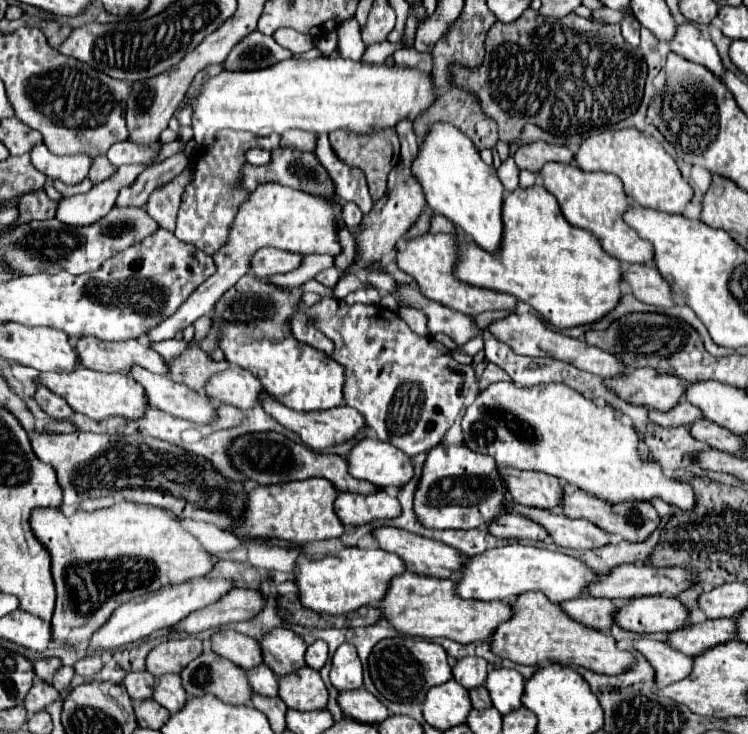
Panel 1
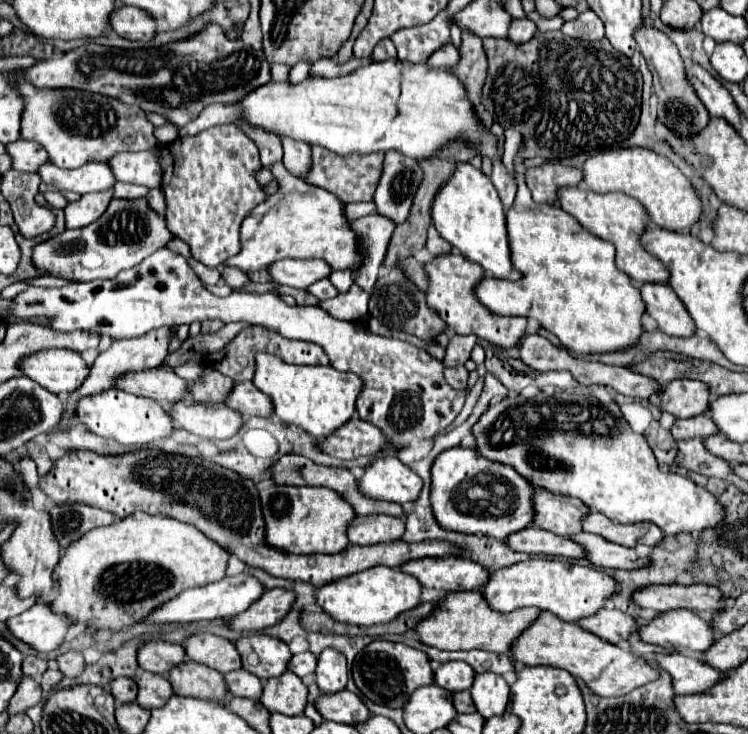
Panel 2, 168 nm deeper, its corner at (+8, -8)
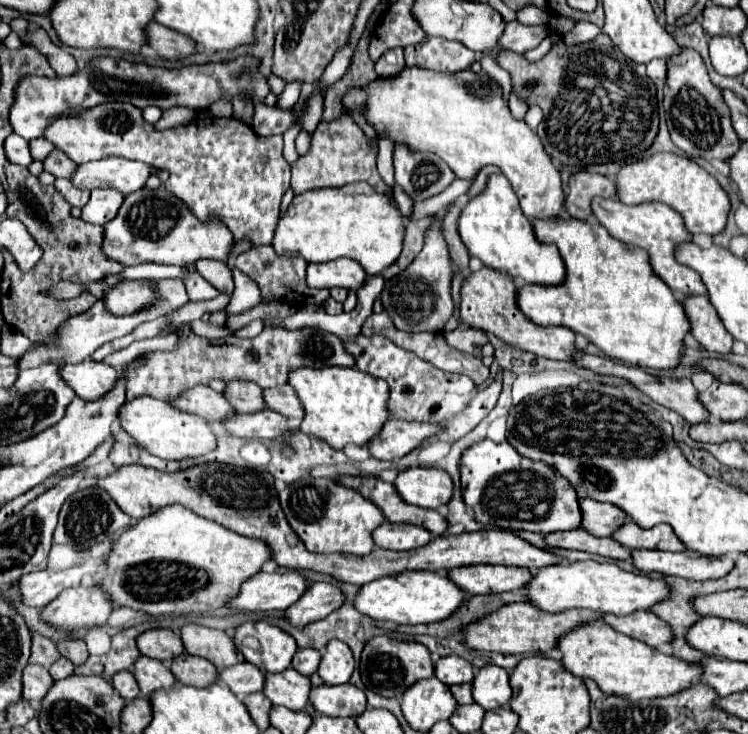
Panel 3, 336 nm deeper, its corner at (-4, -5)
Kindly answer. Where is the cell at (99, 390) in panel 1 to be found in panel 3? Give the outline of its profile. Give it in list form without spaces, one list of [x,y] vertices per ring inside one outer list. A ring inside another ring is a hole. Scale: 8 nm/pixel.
[[[140,395],[120,405],[118,423],[142,449],[162,459],[198,457],[212,451],[216,445],[216,435],[212,433],[206,419],[200,419],[200,415],[174,409],[170,403],[164,403],[160,399],[152,399],[146,395]]]

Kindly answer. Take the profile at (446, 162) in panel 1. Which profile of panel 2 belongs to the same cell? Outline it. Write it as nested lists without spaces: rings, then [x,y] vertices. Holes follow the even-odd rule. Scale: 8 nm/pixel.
[[[458,164],[452,178],[442,186],[432,204],[432,222],[440,236],[448,240],[460,254],[480,264],[486,276],[502,280],[520,280],[522,274],[514,270],[510,260],[510,244],[506,232],[506,212],[498,192],[488,176],[470,164]]]

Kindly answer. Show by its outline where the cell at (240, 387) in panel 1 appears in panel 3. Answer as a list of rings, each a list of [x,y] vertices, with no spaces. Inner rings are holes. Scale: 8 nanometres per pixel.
[[[284,385],[282,389],[264,389],[264,403],[268,409],[284,415],[286,419],[296,421],[296,425],[304,417],[302,403],[290,385]]]

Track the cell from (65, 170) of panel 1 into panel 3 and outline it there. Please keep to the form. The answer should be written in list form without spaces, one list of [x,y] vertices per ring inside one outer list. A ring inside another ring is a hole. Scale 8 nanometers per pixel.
[[[106,157],[100,161],[90,161],[78,165],[72,173],[70,181],[78,189],[96,189],[96,187],[110,187],[124,195],[138,191],[144,187],[146,179],[150,177],[152,167],[140,161],[130,161],[122,157]]]

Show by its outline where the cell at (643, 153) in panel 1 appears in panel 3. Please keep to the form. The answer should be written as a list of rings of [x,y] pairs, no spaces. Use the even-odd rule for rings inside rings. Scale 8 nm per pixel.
[[[654,153],[634,163],[624,163],[616,175],[616,197],[626,205],[644,201],[662,201],[684,219],[684,227],[696,235],[716,235],[724,229],[730,211],[730,199],[718,181],[696,161],[674,153]]]

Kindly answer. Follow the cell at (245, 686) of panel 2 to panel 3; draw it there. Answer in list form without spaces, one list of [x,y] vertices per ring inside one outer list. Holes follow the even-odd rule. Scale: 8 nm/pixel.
[[[240,663],[226,669],[220,669],[220,681],[230,687],[232,693],[256,693],[264,689],[264,673],[252,663]]]

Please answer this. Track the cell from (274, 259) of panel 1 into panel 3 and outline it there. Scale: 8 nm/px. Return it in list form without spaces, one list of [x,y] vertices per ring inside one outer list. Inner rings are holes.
[[[334,259],[328,263],[308,263],[306,283],[308,287],[316,289],[330,289],[330,287],[344,287],[344,289],[358,289],[366,279],[364,269],[352,259]]]

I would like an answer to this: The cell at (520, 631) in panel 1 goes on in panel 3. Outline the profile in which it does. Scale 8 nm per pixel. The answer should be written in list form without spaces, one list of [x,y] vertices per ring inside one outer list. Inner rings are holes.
[[[596,619],[596,623],[584,623],[564,633],[558,639],[556,649],[562,651],[562,665],[566,671],[582,679],[594,679],[608,695],[620,695],[632,701],[674,695],[694,685],[702,673],[696,663],[668,657],[642,641],[614,631],[602,619]]]

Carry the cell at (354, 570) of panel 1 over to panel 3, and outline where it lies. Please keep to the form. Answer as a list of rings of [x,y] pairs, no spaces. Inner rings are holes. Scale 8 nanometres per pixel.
[[[402,571],[400,575],[386,575],[386,579],[376,579],[358,589],[354,597],[354,607],[376,621],[396,623],[396,625],[416,625],[434,623],[450,617],[464,601],[464,591],[458,589],[446,575],[430,571]]]

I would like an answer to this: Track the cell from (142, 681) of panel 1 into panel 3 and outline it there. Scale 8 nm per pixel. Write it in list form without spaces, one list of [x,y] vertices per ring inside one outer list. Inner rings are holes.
[[[120,671],[118,675],[114,675],[112,685],[114,685],[114,689],[116,689],[126,701],[136,699],[138,693],[140,693],[138,683],[136,683],[136,679],[134,679],[134,675],[132,675],[130,671]]]

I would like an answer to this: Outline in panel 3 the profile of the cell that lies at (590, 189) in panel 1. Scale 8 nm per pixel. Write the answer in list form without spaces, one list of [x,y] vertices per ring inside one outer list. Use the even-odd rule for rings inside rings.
[[[594,197],[592,199],[592,213],[608,229],[608,233],[614,239],[642,247],[650,257],[650,265],[652,265],[654,273],[674,291],[674,295],[686,297],[686,295],[704,295],[706,293],[706,289],[700,281],[700,275],[696,271],[692,271],[690,267],[680,265],[674,259],[674,247],[682,241],[692,239],[684,227],[682,217],[674,209],[670,209],[668,205],[658,203],[658,201],[642,203],[642,205],[626,205],[626,203],[620,203],[618,199]]]

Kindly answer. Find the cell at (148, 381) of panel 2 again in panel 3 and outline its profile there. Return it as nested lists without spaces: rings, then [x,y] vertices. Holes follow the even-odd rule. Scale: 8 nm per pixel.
[[[200,385],[200,387],[192,387],[192,391],[184,391],[184,395],[172,399],[172,407],[200,415],[208,421],[220,421],[236,413],[234,407],[224,399],[224,395],[212,391],[208,385]]]

